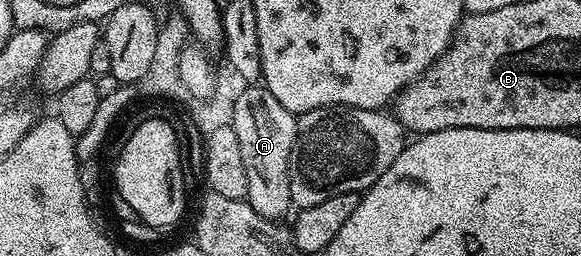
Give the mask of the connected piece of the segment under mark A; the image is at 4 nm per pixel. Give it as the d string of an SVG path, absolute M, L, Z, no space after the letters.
M248 85L243 89L245 91L237 97L236 104L232 107L230 125L234 133L238 133L238 145L242 148L242 162L246 165L246 189L248 190L246 202L254 209L254 213L258 213L262 218L280 221L280 218L294 207L290 197L290 157L296 140L297 116L287 111L279 103L278 97L274 97L274 93L270 93L267 87Z

